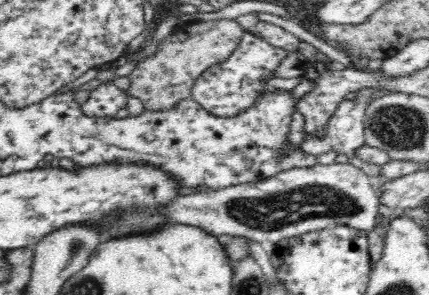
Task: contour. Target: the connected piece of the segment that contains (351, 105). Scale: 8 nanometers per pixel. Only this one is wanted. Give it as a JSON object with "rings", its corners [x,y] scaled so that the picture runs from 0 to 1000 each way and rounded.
{"rings":[[[839,308],[811,329],[783,366],[783,383],[765,417],[753,468],[727,468],[716,454],[702,505],[723,525],[741,529],[765,512],[788,512],[825,529],[825,512],[848,485],[848,403],[858,342],[879,308]]]}

